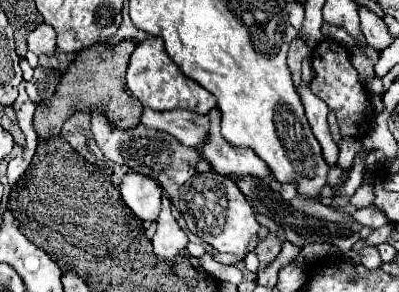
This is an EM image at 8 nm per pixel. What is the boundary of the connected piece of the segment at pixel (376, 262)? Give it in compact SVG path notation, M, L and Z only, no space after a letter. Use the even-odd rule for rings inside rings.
M366 247L366 249L360 251L360 255L362 255L362 265L366 265L368 269L378 269L383 264L376 247Z

